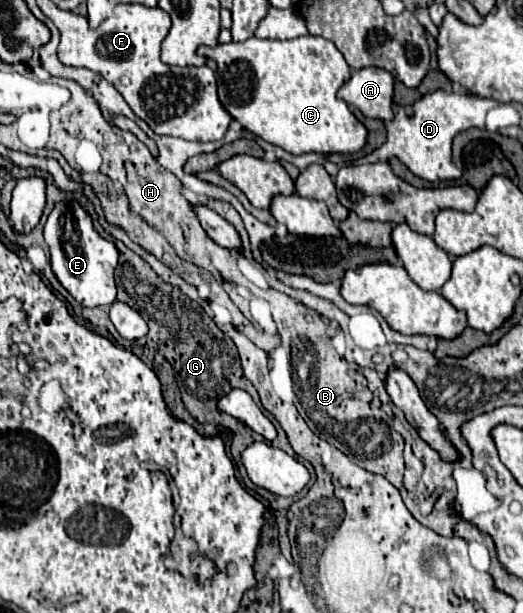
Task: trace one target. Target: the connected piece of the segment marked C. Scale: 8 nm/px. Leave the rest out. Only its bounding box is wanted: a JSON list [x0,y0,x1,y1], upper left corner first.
[199,37,367,155]

